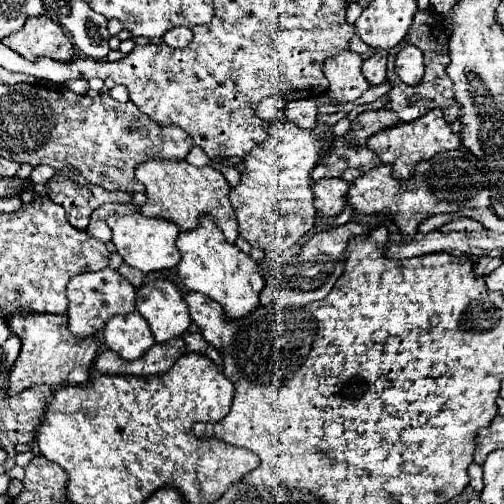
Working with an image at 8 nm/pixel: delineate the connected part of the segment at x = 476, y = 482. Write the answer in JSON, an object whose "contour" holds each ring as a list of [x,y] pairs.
{"contour":[[[472,463],[472,465],[468,468],[468,475],[470,478],[469,485],[477,492],[481,492],[484,483],[483,483],[483,468],[480,465],[476,465],[476,463]]]}

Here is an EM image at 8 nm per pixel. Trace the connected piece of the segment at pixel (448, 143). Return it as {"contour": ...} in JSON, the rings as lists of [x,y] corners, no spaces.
{"contour":[[[440,109],[428,111],[428,115],[412,121],[412,123],[400,123],[400,127],[392,127],[388,131],[380,131],[368,139],[368,149],[372,149],[384,165],[392,165],[394,179],[406,181],[412,177],[414,167],[420,161],[432,159],[436,153],[444,153],[450,149],[460,147],[460,133],[454,133],[450,125],[444,121]]]}

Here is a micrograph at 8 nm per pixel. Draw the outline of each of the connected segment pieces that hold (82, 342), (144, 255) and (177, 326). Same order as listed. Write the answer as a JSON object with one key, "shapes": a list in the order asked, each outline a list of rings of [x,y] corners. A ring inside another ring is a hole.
{"shapes":[[[[12,315],[8,325],[22,341],[22,351],[10,371],[8,395],[18,395],[32,385],[82,385],[90,377],[90,367],[96,357],[94,339],[78,339],[68,331],[66,315]]],[[[134,213],[134,215],[112,215],[106,219],[106,223],[112,229],[112,243],[116,245],[124,263],[128,263],[130,267],[136,267],[142,273],[152,273],[152,271],[172,269],[178,265],[180,253],[174,245],[178,237],[178,227],[172,225],[170,221],[152,219],[144,217],[142,213]]],[[[156,279],[136,291],[136,309],[148,321],[156,343],[186,333],[192,323],[182,293],[172,281]]]]}

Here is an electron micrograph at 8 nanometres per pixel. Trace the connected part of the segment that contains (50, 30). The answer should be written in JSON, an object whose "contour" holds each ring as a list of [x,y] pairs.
{"contour":[[[30,17],[24,27],[2,39],[6,47],[16,51],[28,61],[50,57],[54,61],[72,61],[74,49],[64,29],[50,17]]]}

